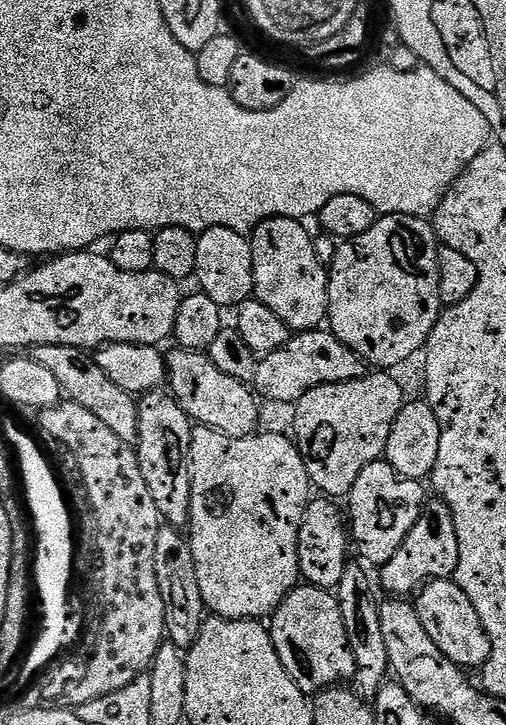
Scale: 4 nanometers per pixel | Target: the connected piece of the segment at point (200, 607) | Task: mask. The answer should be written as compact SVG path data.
M161 526L154 549L154 574L158 574L158 590L166 610L164 630L167 643L187 650L198 642L206 619L202 590L198 590L198 574L194 570L194 554L188 544L187 535L181 529Z

